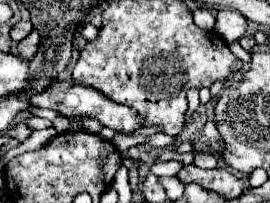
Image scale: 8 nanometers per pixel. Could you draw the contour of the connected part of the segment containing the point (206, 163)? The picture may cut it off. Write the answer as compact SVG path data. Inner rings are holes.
M198 152L194 158L194 164L202 169L213 169L216 168L217 158L207 152Z

